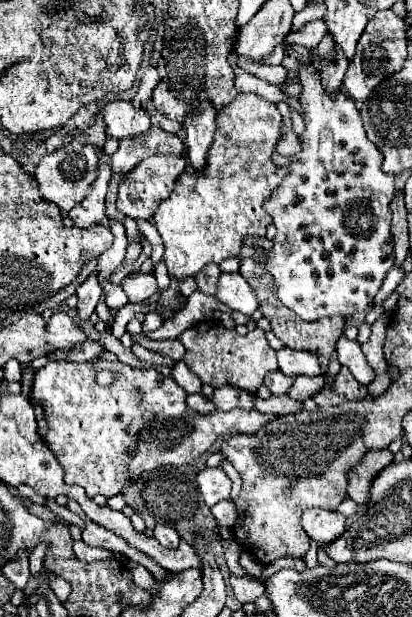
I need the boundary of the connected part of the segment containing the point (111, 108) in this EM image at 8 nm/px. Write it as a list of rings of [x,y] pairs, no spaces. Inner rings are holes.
[[[108,102],[104,108],[104,126],[106,138],[122,142],[146,134],[150,130],[150,116],[142,106],[134,106],[132,102]]]

